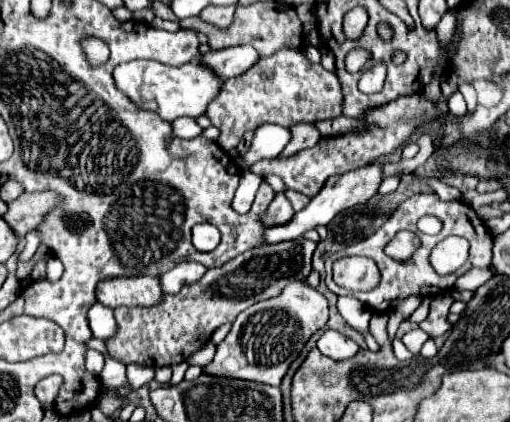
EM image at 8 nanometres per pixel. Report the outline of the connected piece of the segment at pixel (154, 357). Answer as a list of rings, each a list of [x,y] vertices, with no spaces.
[[[306,238],[262,244],[236,256],[222,268],[210,268],[200,282],[182,288],[178,294],[166,294],[164,304],[152,308],[116,308],[114,316],[118,322],[118,334],[106,340],[108,352],[118,362],[136,362],[152,368],[174,366],[188,360],[190,354],[210,340],[220,324],[234,322],[242,310],[280,294],[290,282],[306,280],[312,270],[310,262],[314,248],[316,244]]]

